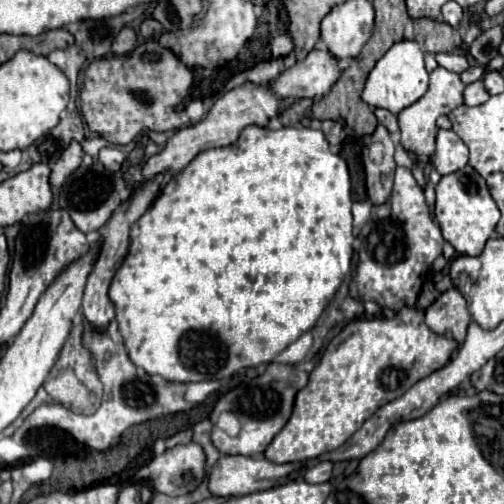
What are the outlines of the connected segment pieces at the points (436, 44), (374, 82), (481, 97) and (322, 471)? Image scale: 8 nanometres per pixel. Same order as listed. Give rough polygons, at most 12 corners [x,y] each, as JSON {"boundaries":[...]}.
{"boundaries":[[[414,20],[414,40],[430,54],[456,52],[462,44],[452,26]],[[396,42],[372,68],[362,100],[400,114],[428,90],[424,54]],[[482,80],[464,90],[466,106],[484,104],[490,94]],[[318,462],[304,472],[310,484],[328,482],[334,462]]]}

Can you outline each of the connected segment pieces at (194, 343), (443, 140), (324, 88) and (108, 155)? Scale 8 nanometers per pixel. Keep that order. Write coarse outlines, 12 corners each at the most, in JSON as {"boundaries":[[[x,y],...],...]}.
{"boundaries":[[[246,126],[132,226],[130,360],[230,378],[352,260],[322,130]],[[438,130],[432,162],[442,176],[468,164],[454,130]],[[314,48],[270,86],[284,98],[326,96],[340,60]],[[102,148],[100,162],[106,170],[118,172],[124,154],[118,148]]]}

